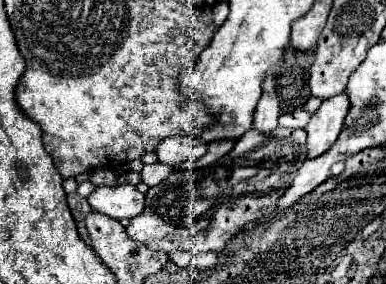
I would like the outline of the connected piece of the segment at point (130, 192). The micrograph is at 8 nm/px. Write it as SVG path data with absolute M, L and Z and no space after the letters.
M133 185L119 187L97 187L89 197L89 205L115 219L133 219L145 209L145 195L139 193Z

